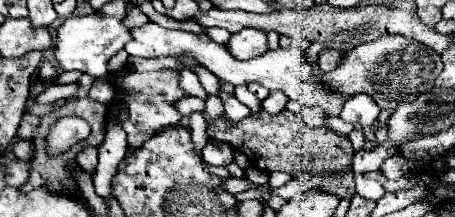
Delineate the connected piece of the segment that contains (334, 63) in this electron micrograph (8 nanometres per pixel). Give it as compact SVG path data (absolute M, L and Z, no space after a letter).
M330 48L330 50L324 50L322 54L320 54L320 58L318 58L318 64L320 64L320 68L322 70L334 70L334 68L338 68L338 64L340 64L340 60L344 58L344 54L342 52L338 52L338 50L334 50L334 48Z

